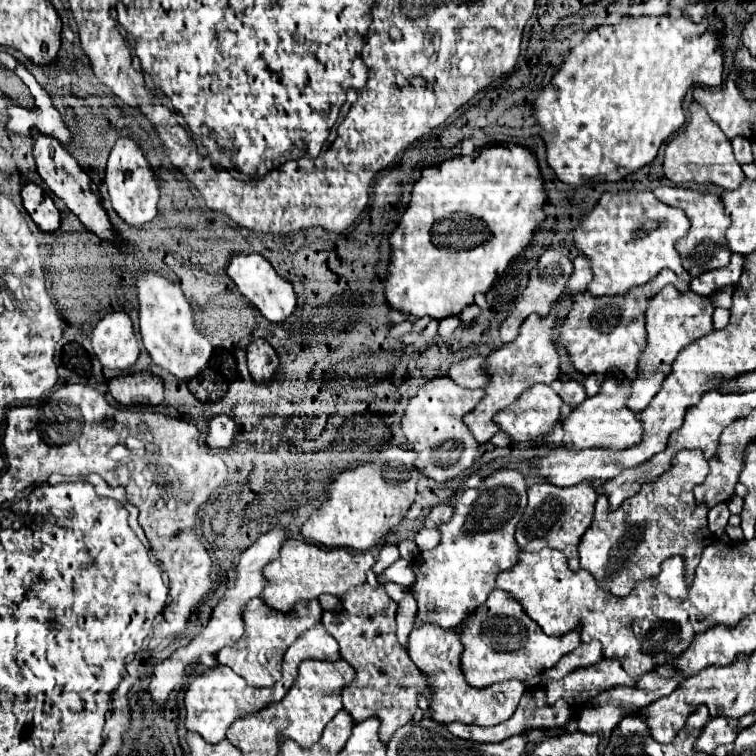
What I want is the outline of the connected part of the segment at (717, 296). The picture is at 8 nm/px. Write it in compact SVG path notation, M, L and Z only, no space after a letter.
M725 287L725 289L715 291L709 299L713 301L715 307L725 307L725 309L729 309L729 307L731 307L731 297L733 297L733 287Z

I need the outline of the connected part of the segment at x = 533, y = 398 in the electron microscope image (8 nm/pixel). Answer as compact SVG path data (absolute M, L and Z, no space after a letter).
M549 385L525 389L507 409L495 415L495 421L515 441L531 441L547 435L557 423L563 401Z

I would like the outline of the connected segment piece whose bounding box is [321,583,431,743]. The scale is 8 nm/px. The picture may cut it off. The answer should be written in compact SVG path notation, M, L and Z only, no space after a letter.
M365 583L361 589L349 589L339 601L341 609L337 609L337 613L323 611L321 621L339 643L341 657L355 667L353 683L343 691L343 709L353 715L355 723L377 717L381 721L381 739L389 743L393 733L413 719L417 711L417 695L423 693L431 699L431 691L425 685L425 675L409 659L407 651L395 637L397 603L383 587L371 587Z

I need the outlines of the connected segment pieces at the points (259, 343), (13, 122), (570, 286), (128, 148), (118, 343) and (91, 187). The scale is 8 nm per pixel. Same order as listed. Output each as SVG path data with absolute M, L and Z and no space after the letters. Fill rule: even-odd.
M257 339L247 347L249 373L257 383L269 383L279 367L279 357L265 339Z
M11 105L7 109L5 125L13 133L21 133L21 135L27 135L29 137L29 133L25 133L27 131L27 109L25 107L19 107L19 105ZM13 127L17 127L17 129L13 129Z
M583 255L575 257L573 265L575 265L575 271L573 271L573 275L571 275L569 283L567 283L567 293L569 295L575 295L579 291L585 291L587 289L587 283L593 279L591 269L589 269L589 261Z
M123 137L115 143L111 149L107 169L105 169L105 185L111 197L111 205L115 213L131 227L141 227L147 221L151 221L157 215L157 201L159 201L159 189L155 181L155 173L151 171L143 151L137 147L137 143L129 137Z
M123 311L103 315L93 333L91 345L101 365L107 369L129 369L139 357L139 343L131 317Z
M33 131L31 139L33 139L33 155L35 155L37 173L43 179L43 183L49 187L49 191L53 191L57 197L61 197L65 201L65 205L79 217L79 221L87 229L91 229L95 235L99 235L103 239L117 239L117 233L109 225L107 213L101 207L99 189L91 181L91 177L77 165L77 161L63 149L63 145L55 137Z

